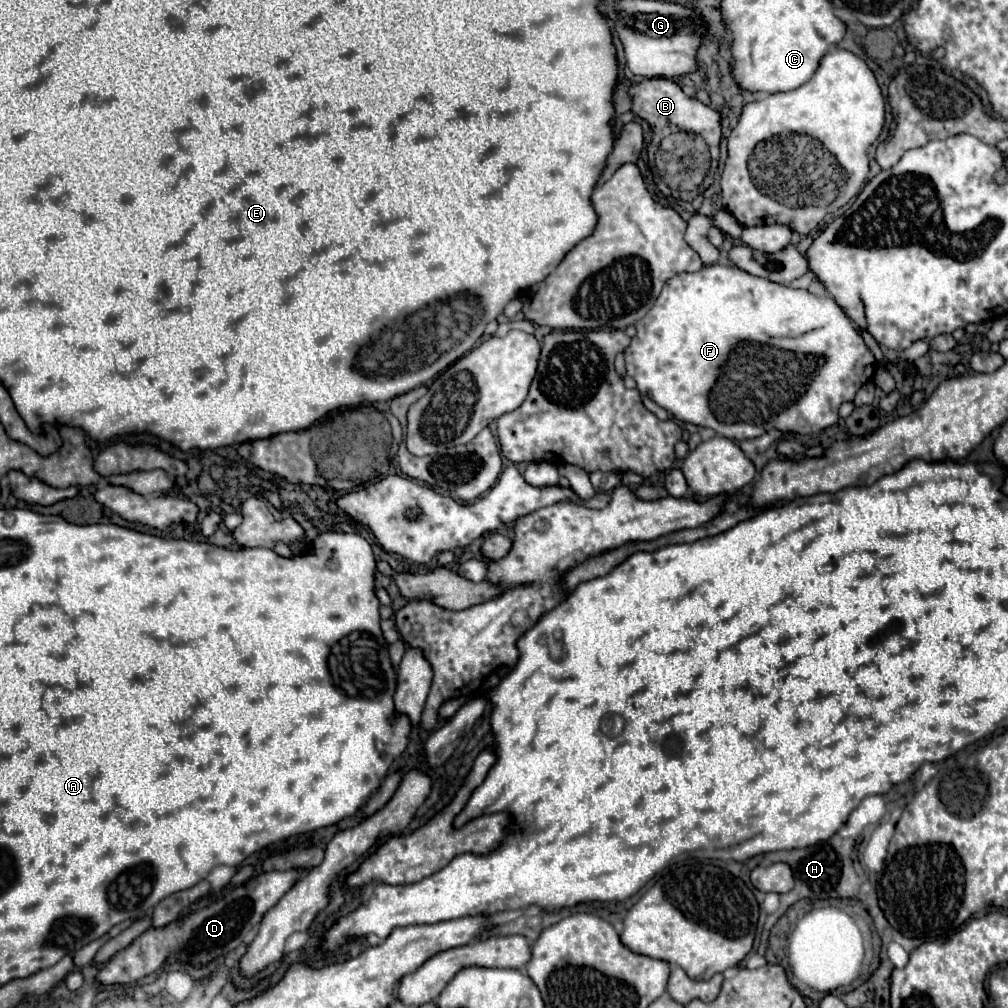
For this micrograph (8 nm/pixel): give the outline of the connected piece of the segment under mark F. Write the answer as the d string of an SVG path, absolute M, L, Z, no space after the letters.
M706 266L694 274L676 274L672 276L656 304L648 310L648 314L636 322L636 336L630 340L630 346L624 352L626 356L626 372L628 376L632 376L636 380L636 388L646 394L658 404L662 406L668 414L674 416L674 420L680 422L690 422L696 426L704 426L704 428L712 428L718 436L730 438L730 440L752 440L762 436L764 432L778 428L778 430L786 430L786 432L796 432L796 434L814 434L818 430L824 430L828 426L834 426L838 420L838 408L842 402L850 402L854 400L856 392L860 386L864 386L866 382L870 382L872 378L872 368L876 364L872 352L866 348L860 332L854 328L854 324L850 322L850 318L844 314L844 310L834 302L832 296L818 296L812 294L808 290L796 290L784 284L776 284L758 276L752 276L736 266Z

